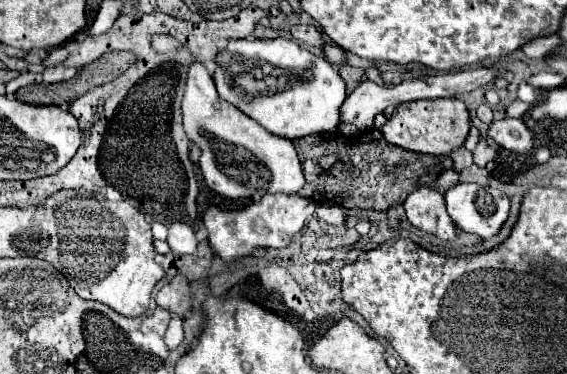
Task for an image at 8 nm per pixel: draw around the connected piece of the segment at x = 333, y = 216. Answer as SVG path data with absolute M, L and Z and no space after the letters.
M320 203L316 209L316 215L330 225L344 225L346 223L346 215L344 215L342 207L334 205L334 203Z

